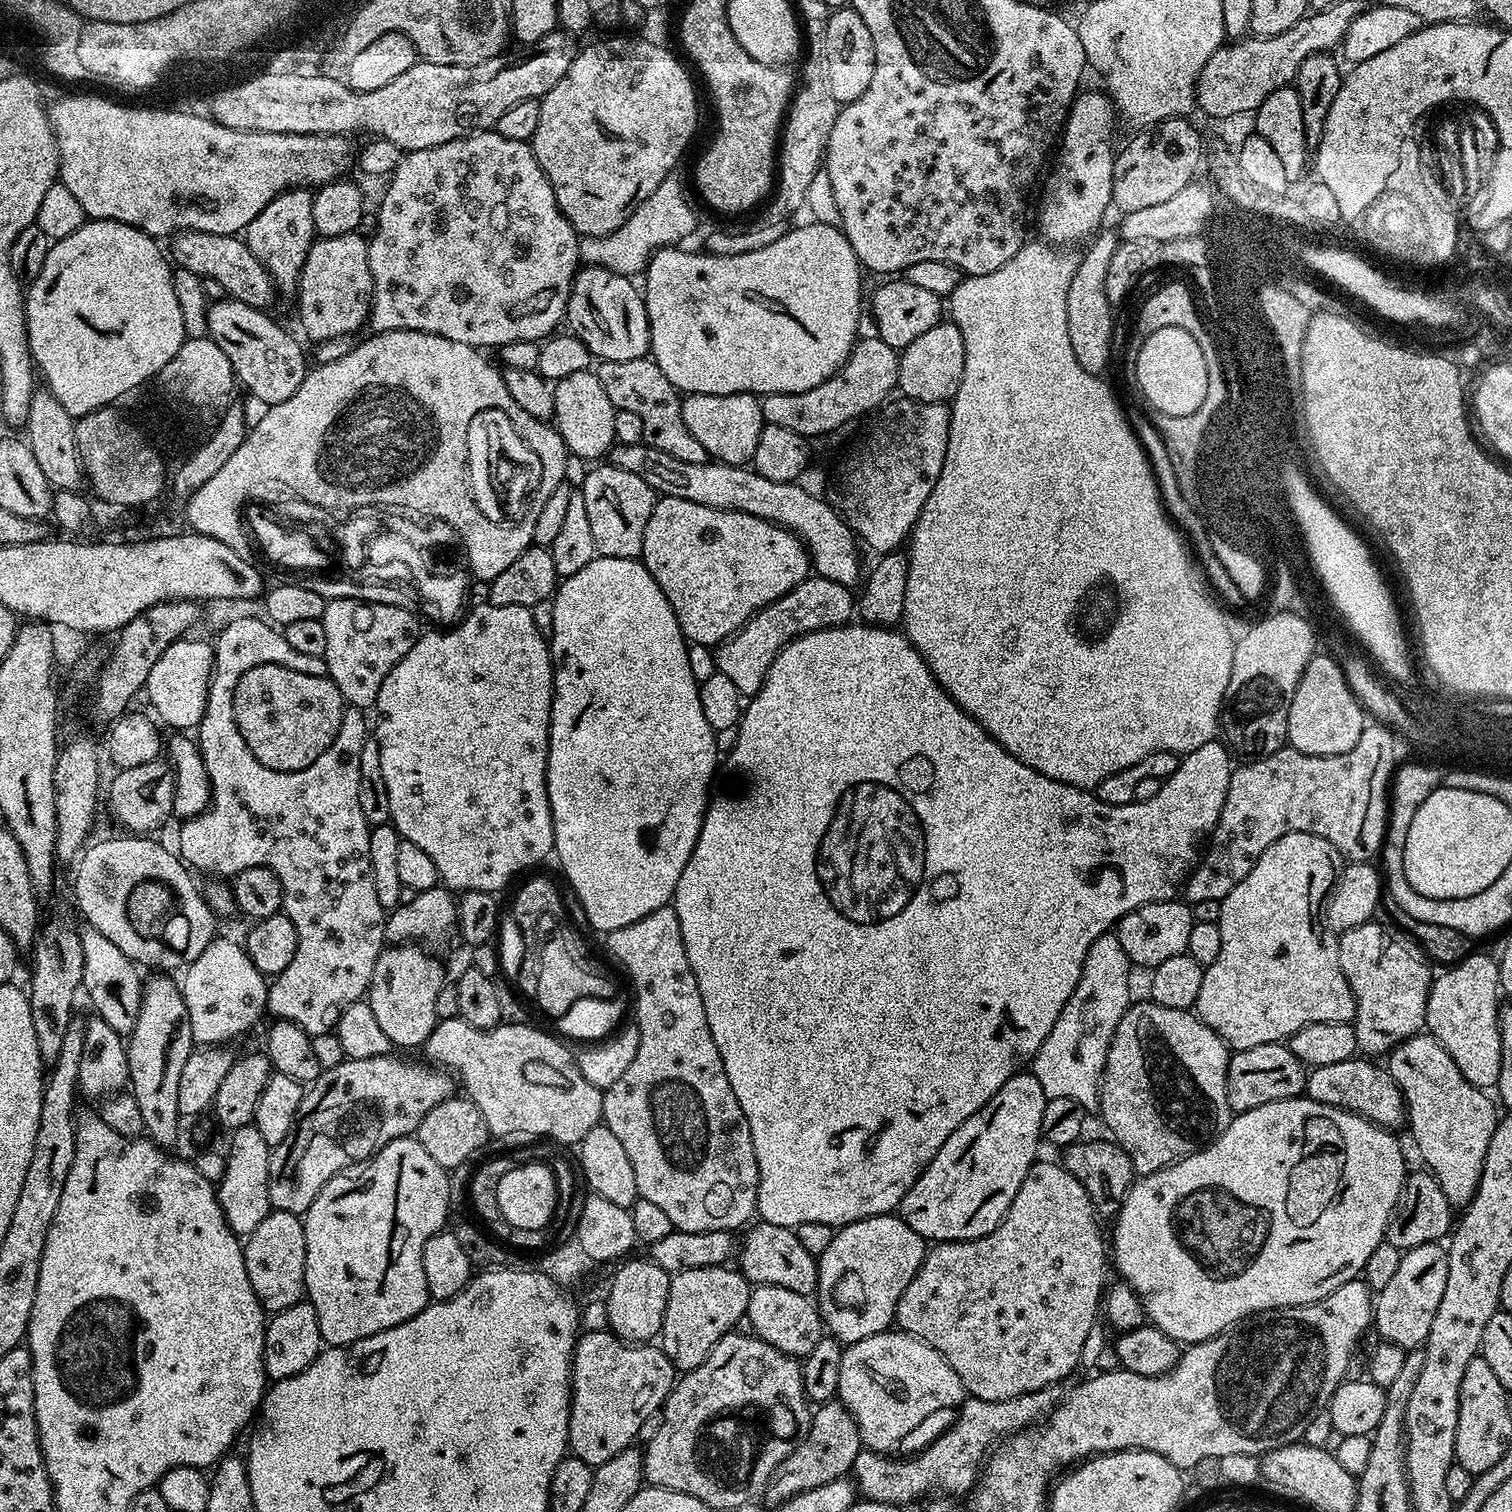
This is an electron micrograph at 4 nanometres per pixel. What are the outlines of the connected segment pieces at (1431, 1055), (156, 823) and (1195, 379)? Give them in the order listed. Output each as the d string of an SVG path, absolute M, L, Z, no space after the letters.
M1417 1034L1403 1040L1387 1053L1387 1060L1387 1072L1404 1096L1406 1124L1412 1127L1412 1140L1428 1163L1427 1171L1442 1186L1442 1194L1446 1194L1453 1209L1463 1209L1480 1188L1484 1159L1490 1138L1494 1138L1498 1115L1493 1097L1462 1078L1462 1070L1454 1066L1454 1058L1446 1054L1431 1034Z
M157 758L142 762L142 766L130 766L115 773L112 785L107 785L108 808L112 816L121 824L121 829L132 834L156 834L160 827L172 816L174 794L176 793L176 774L167 759Z
M1166 326L1162 330L1154 330L1138 350L1134 373L1141 394L1148 399L1150 407L1160 411L1161 417L1195 417L1195 412L1209 399L1206 394L1208 363L1202 354L1202 343L1181 328Z

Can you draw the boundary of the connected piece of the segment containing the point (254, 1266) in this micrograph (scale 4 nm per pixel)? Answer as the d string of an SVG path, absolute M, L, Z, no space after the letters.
M269 1212L258 1230L246 1237L243 1246L246 1274L250 1274L250 1286L254 1286L254 1294L258 1294L265 1313L281 1312L305 1299L306 1234L303 1219L297 1213Z

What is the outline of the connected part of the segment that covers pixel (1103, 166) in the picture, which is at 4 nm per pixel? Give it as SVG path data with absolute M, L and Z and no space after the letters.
M1081 91L1068 109L1068 118L1062 129L1062 143L1059 145L1060 165L1049 174L1044 193L1040 196L1040 232L1045 241L1064 242L1060 240L1091 237L1101 227L1100 219L1107 214L1108 208L1110 212L1113 207L1112 179L1117 149L1112 148L1112 139L1116 136L1118 113L1111 99L1103 91L1100 92Z

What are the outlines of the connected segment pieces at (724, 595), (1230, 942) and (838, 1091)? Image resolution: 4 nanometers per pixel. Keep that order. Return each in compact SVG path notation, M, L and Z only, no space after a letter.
M660 496L656 501L654 510L650 514L650 522L646 522L646 534L642 538L642 550L639 559L650 570L654 582L666 594L674 614L678 618L678 626L682 630L685 640L693 644L705 644L707 646L719 646L732 637L735 632L747 622L756 612L768 607L769 604L775 604L778 598L785 596L790 590L794 590L801 582L808 579L810 575L810 557L808 549L804 546L804 541L796 535L795 532L788 531L778 524L772 524L762 518L754 518L750 514L741 512L727 512L718 510L710 506L702 506L698 502L686 502L686 498L674 498L673 496Z
M1291 832L1278 842L1274 842L1254 862L1250 874L1230 890L1230 894L1220 901L1220 933L1222 934L1222 950L1218 958L1214 958L1212 964L1204 969L1202 978L1202 990L1198 990L1198 998L1194 1005L1194 1012L1199 1016L1202 1023L1205 1023L1210 1030L1214 1030L1225 1041L1232 1052L1250 1050L1250 1046L1266 1046L1267 1044L1279 1044L1287 1041L1289 1036L1293 1036L1302 1026L1310 1026L1314 1022L1352 1022L1356 1019L1356 995L1350 990L1346 978L1342 974L1342 966L1338 958L1338 940L1331 931L1326 930L1325 921L1322 919L1322 904L1316 901L1316 896L1327 897L1332 891L1334 883L1334 868L1332 872L1332 860L1334 853L1330 842L1326 838L1318 838L1309 832Z
M849 622L835 628L820 628L816 632L806 632L791 640L778 654L778 658L774 658L760 691L747 701L743 709L736 732L736 745L727 753L725 760L728 761L725 764L723 761L722 775L719 777L718 787L711 793L708 808L704 812L702 830L698 834L694 854L690 862L686 862L686 870L682 870L682 878L678 878L674 897L678 926L682 926L684 947L682 955L690 958L690 970L694 970L694 978L698 982L698 994L702 994L702 1006L706 1010L706 1022L710 1026L714 1046L718 1046L718 1054L722 1054L722 1066L726 1070L726 1078L730 1078L730 1090L734 1090L734 1098L738 1098L738 1106L742 1106L746 1122L750 1122L754 1158L758 1162L760 1171L756 1212L763 1223L793 1230L802 1222L822 1222L836 1230L841 1225L895 1213L899 1209L910 1186L914 1186L914 1182L926 1170L934 1154L942 1150L942 1142L946 1142L946 1138L950 1138L950 1134L954 1134L954 1130L958 1130L958 1126L962 1126L962 1122L970 1118L970 1114L982 1110L982 1106L986 1106L986 1102L990 1102L990 1098L994 1098L994 1094L998 1094L998 1090L1002 1090L1002 1086L1006 1086L1006 1082L1012 1076L1025 1066L1031 1065L1046 1034L1050 1034L1054 1022L1058 1022L1062 1006L1066 1006L1070 994L1074 994L1078 986L1078 978L1086 962L1086 950L1090 950L1090 946L1094 946L1094 942L1102 934L1113 931L1116 923L1126 914L1130 914L1130 910L1150 902L1171 900L1177 895L1178 889L1195 869L1198 853L1212 835L1212 827L1218 822L1220 811L1226 802L1226 790L1230 790L1230 778L1234 767L1233 753L1219 739L1214 739L1187 753L1181 759L1176 773L1161 783L1154 798L1146 802L1110 806L1097 798L1095 791L1075 788L1066 782L1046 778L1038 770L1014 758L1014 754L1007 752L999 740L994 740L973 716L966 715L953 702L950 693L936 682L922 654L918 654L918 650L903 631L895 627L857 623Z

